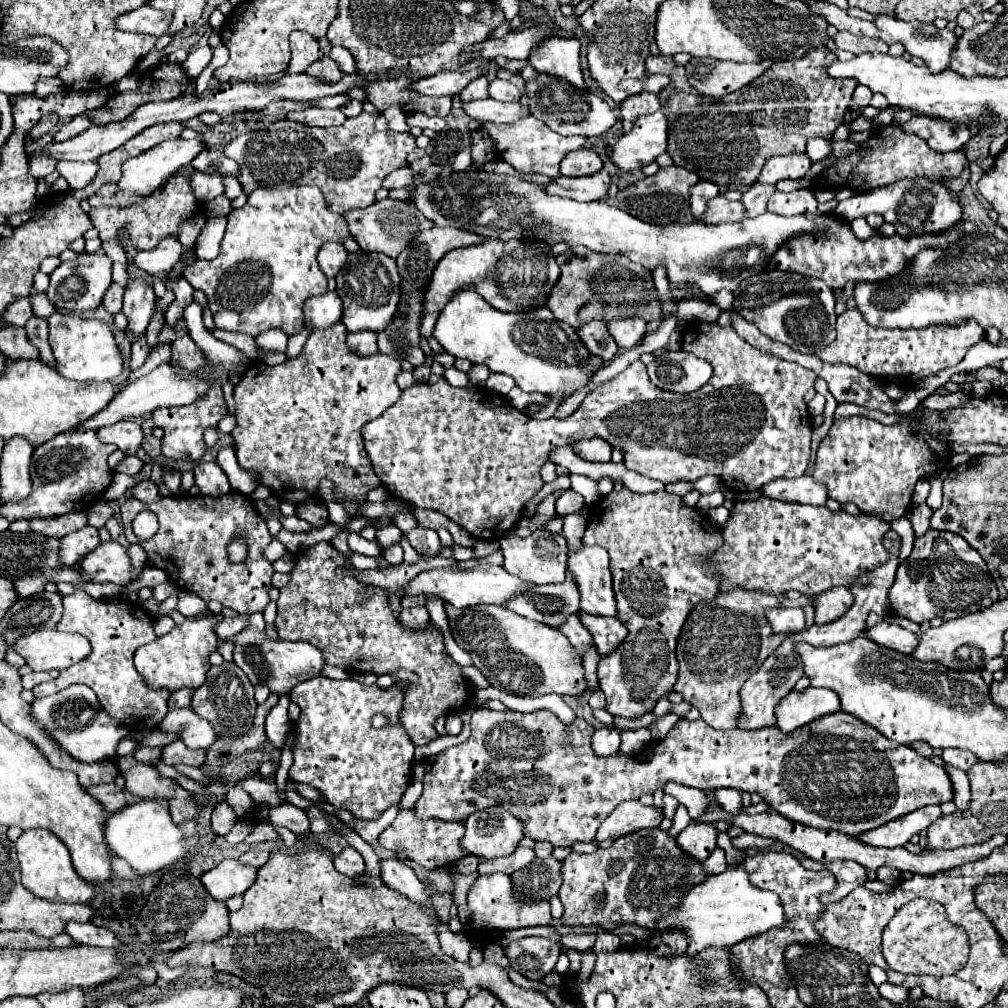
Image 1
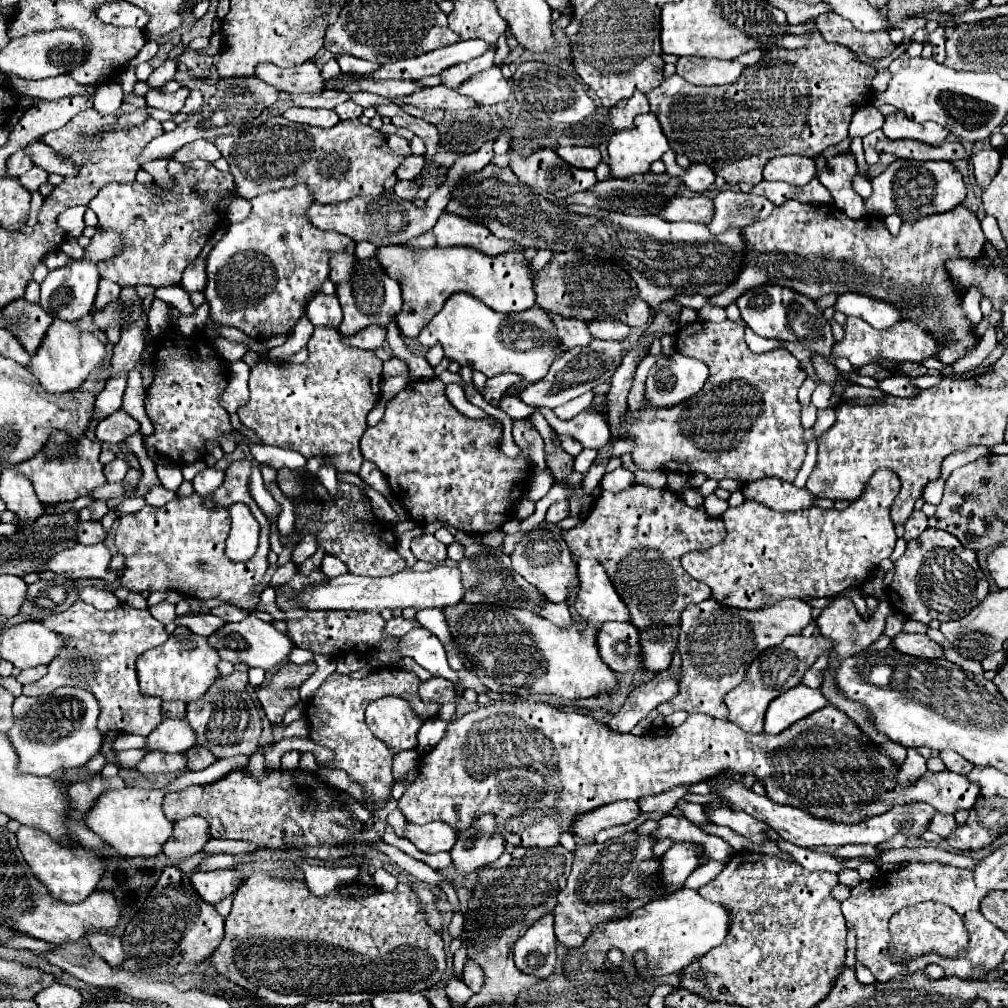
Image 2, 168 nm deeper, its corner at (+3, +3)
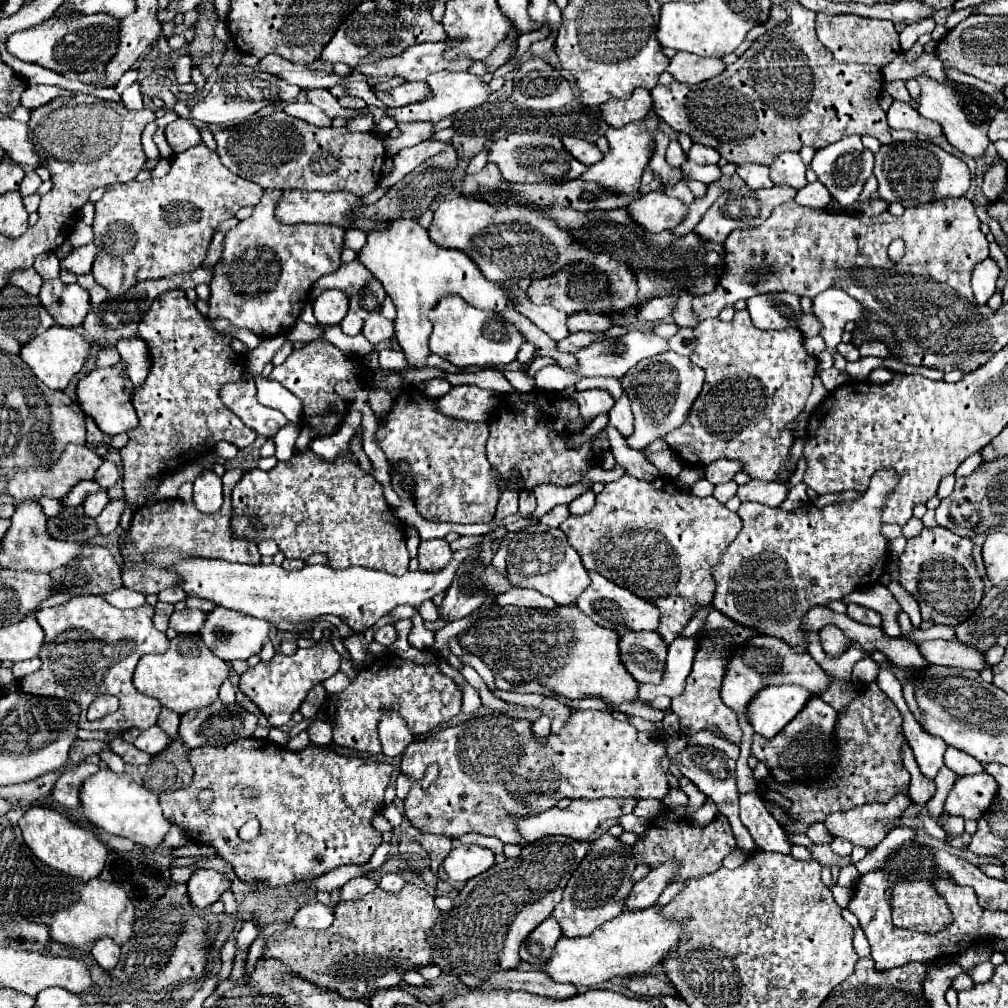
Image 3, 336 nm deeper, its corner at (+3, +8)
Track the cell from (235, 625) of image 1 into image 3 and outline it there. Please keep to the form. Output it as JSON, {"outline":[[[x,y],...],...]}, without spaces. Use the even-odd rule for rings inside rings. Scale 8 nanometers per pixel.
{"outline":[[[198,609],[174,611],[170,617],[170,627],[178,633],[198,633],[206,621],[206,613]]]}

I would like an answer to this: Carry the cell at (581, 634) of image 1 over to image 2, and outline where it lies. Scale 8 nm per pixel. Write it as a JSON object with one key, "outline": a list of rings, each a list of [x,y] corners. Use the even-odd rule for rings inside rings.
{"outline":[[[544,602],[544,606],[538,612],[542,618],[558,624],[558,626],[568,626],[572,622],[570,610],[566,604],[554,604],[554,602]]]}

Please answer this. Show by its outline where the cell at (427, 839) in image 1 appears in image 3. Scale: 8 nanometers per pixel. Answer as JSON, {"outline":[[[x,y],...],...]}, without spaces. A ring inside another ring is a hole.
{"outline":[[[420,831],[416,835],[416,843],[420,843],[426,849],[426,853],[430,855],[431,870],[437,874],[438,867],[442,865],[442,861],[446,859],[446,855],[452,849],[452,839],[446,835],[434,835],[434,833]]]}

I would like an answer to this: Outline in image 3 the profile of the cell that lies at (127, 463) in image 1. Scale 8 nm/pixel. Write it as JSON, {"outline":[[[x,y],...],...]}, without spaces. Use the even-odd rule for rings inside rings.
{"outline":[[[104,461],[104,463],[100,465],[100,469],[96,471],[96,477],[94,477],[94,479],[96,479],[104,489],[110,489],[110,487],[116,485],[118,477],[120,477],[118,467],[116,467],[112,461]]]}

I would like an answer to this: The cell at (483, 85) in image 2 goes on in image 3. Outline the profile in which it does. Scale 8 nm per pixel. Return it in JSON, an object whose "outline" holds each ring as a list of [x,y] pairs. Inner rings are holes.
{"outline":[[[438,71],[432,73],[426,83],[432,89],[432,97],[426,101],[420,101],[418,105],[406,105],[402,109],[386,109],[388,115],[392,115],[396,121],[430,121],[436,123],[456,111],[468,111],[472,107],[480,107],[482,103],[486,103],[488,95],[490,95],[490,85],[486,81],[482,81],[482,77],[470,73],[470,71],[462,71],[462,73],[454,73],[454,71]]]}

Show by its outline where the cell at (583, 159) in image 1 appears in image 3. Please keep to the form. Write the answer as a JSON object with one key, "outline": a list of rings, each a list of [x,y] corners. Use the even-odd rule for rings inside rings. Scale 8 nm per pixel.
{"outline":[[[562,137],[562,143],[584,165],[594,165],[602,159],[602,153],[594,143],[588,143],[588,141],[576,139],[576,137]]]}

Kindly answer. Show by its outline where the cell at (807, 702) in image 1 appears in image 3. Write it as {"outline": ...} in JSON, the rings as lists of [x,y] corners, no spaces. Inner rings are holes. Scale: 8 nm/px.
{"outline":[[[800,685],[762,689],[750,703],[750,723],[754,731],[764,737],[774,737],[804,709],[812,695],[812,691]]]}

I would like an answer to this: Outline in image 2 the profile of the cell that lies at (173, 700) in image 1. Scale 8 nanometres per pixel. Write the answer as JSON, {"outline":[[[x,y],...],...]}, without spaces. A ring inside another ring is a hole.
{"outline":[[[162,702],[162,718],[184,718],[186,704],[184,702]]]}

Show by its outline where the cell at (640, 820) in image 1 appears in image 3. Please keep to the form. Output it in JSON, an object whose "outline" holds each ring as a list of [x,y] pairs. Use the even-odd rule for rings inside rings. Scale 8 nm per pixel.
{"outline":[[[608,798],[596,800],[572,799],[572,803],[566,809],[548,809],[542,815],[536,817],[526,817],[522,821],[518,821],[518,831],[522,833],[522,837],[526,841],[536,841],[544,835],[566,835],[571,839],[578,841],[586,841],[596,831],[596,827],[600,827],[600,823],[608,821],[608,819],[618,819],[626,813],[632,813],[632,809],[636,807],[637,799],[634,798]]]}

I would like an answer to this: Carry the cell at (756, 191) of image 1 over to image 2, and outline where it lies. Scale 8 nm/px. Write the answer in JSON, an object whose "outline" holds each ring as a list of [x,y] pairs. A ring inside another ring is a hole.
{"outline":[[[720,190],[714,198],[714,218],[708,224],[712,234],[728,228],[744,228],[770,216],[774,204],[768,198],[744,194],[740,190]]]}

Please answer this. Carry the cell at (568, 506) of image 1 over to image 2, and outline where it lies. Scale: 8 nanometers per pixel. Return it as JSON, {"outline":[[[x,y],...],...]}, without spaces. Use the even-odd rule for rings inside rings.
{"outline":[[[562,500],[562,502],[556,502],[548,508],[548,514],[546,514],[546,522],[550,524],[556,524],[560,520],[564,520],[568,516],[568,500]]]}

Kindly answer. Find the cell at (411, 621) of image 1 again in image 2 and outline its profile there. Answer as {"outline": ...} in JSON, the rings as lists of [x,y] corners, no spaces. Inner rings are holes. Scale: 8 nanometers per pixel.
{"outline":[[[402,616],[400,618],[390,618],[388,622],[386,622],[386,626],[384,626],[384,632],[386,632],[386,636],[390,636],[390,638],[402,638],[404,634],[408,634],[412,628],[416,628],[416,626],[420,626],[416,620],[404,620]]]}

